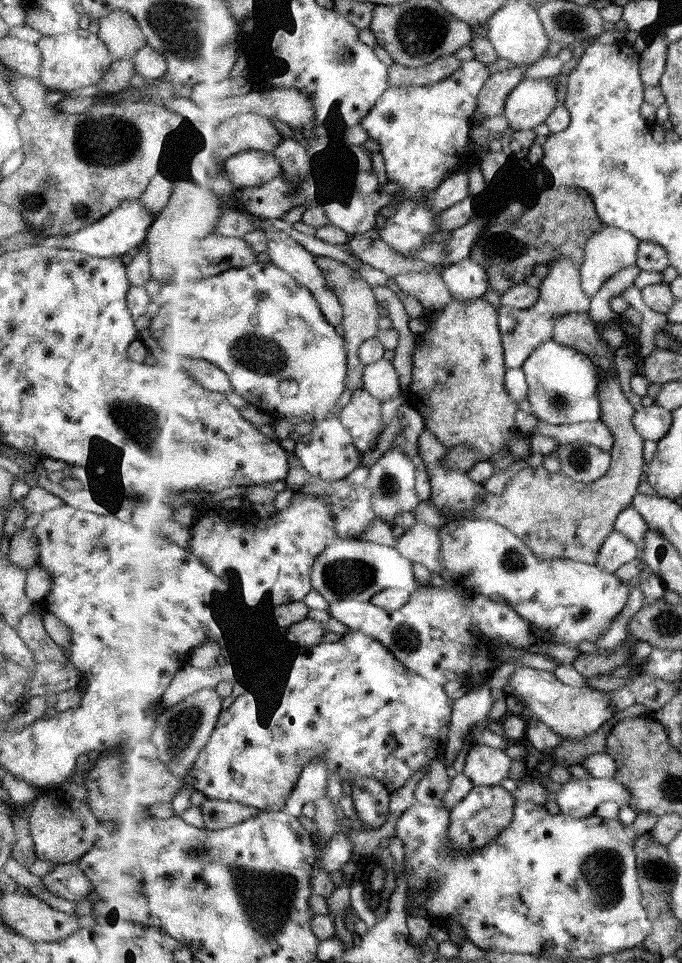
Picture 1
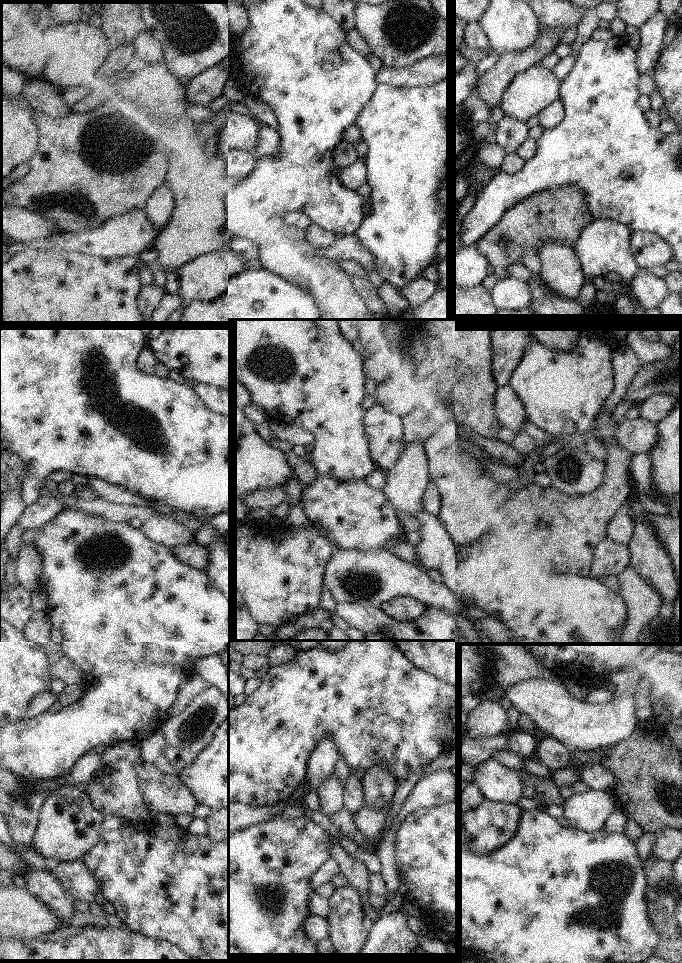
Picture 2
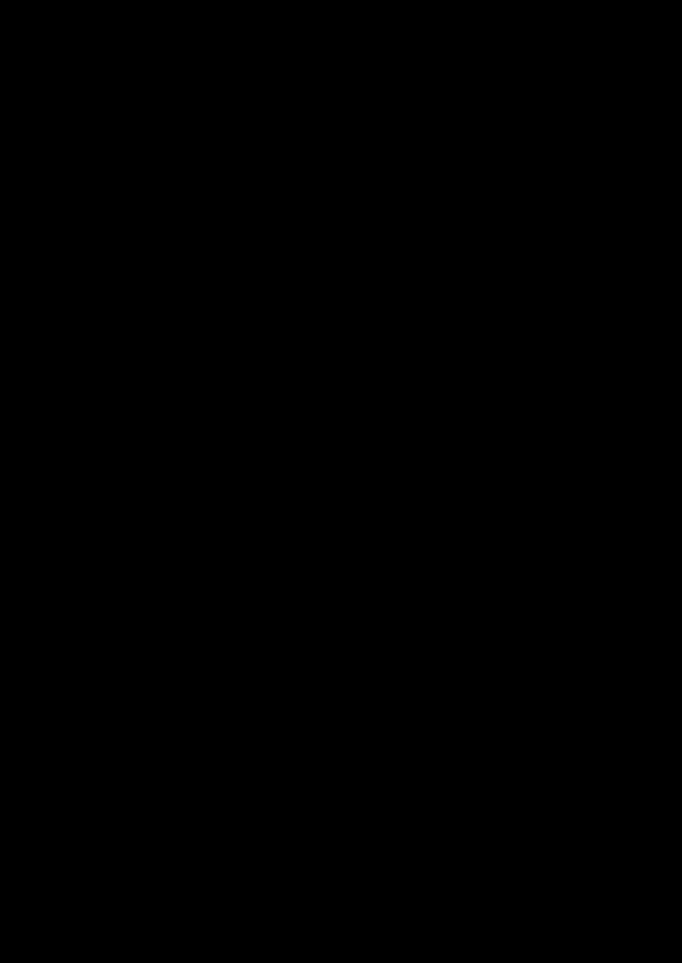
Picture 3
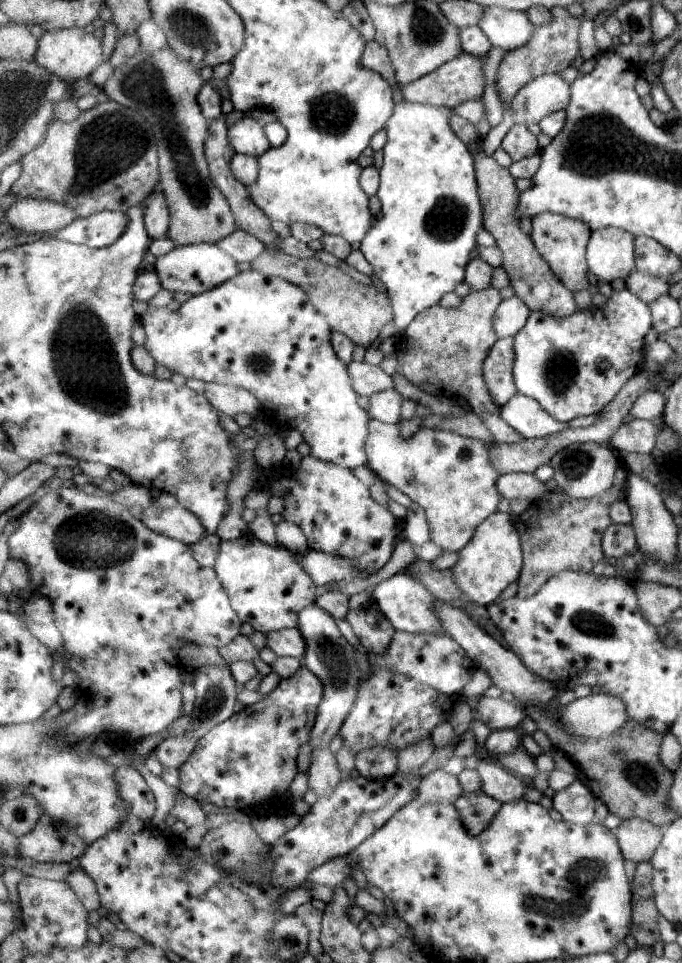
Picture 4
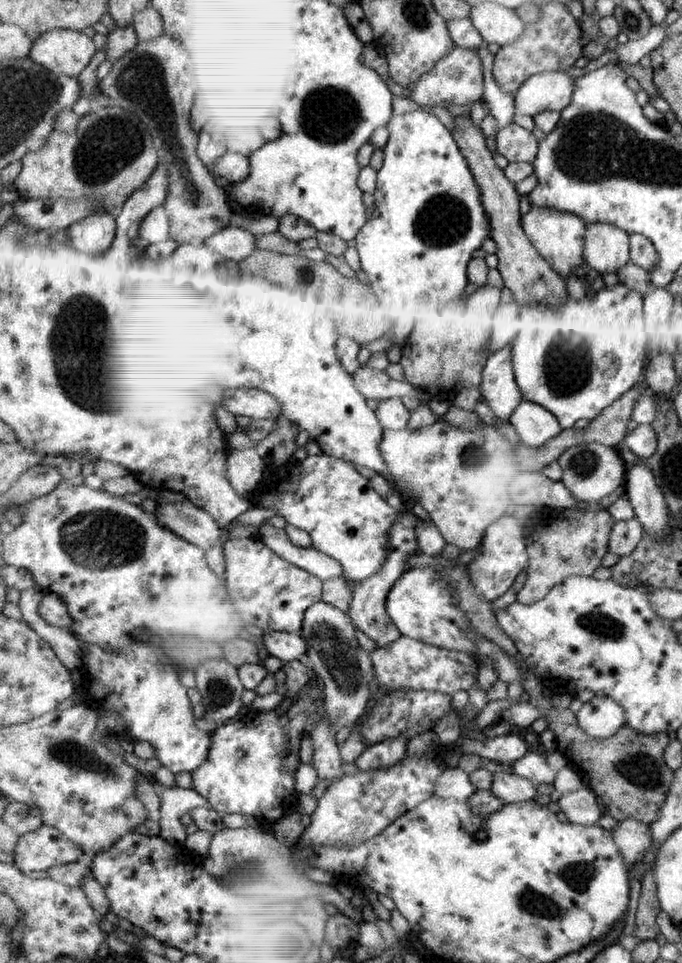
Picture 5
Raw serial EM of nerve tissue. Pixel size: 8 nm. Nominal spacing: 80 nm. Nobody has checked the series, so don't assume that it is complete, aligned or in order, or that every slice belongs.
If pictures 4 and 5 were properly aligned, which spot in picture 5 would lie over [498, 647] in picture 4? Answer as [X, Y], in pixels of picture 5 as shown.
[503, 648]

